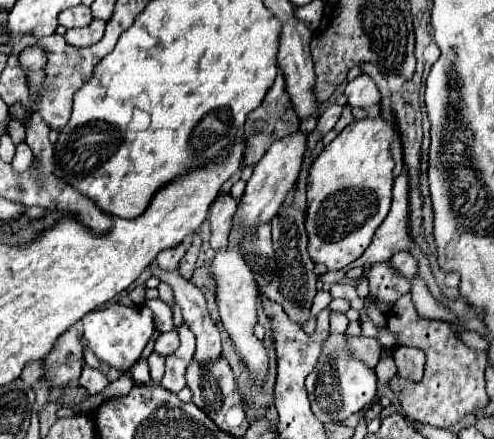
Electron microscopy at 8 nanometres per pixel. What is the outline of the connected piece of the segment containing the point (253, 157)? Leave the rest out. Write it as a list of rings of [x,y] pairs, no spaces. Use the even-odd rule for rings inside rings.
[[[278,73],[262,105],[256,111],[252,111],[246,119],[244,165],[254,167],[274,141],[280,141],[286,135],[292,135],[294,131],[298,131],[298,127],[300,123],[296,115],[290,111],[288,93],[284,89],[284,77],[282,73]]]

